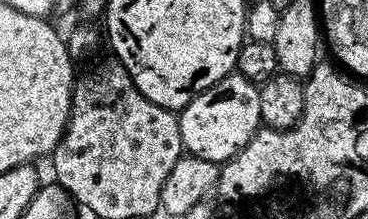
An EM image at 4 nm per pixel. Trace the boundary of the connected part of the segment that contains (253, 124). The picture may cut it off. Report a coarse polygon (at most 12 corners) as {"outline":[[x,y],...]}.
{"outline":[[236,71],[179,113],[182,150],[230,161],[260,128]]}

